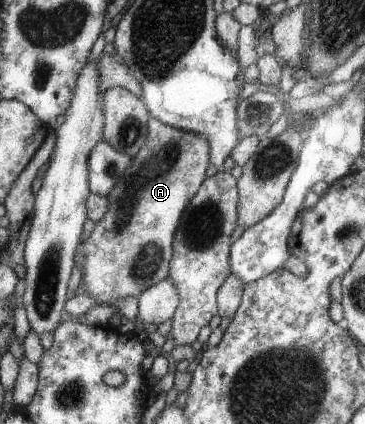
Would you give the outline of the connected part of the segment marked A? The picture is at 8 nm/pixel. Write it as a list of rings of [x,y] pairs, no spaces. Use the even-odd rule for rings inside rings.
[[[150,114],[146,132],[144,144],[130,160],[122,178],[118,178],[114,188],[108,192],[108,196],[105,196],[108,206],[104,216],[98,222],[94,222],[94,228],[90,230],[86,242],[83,243],[82,282],[86,288],[85,292],[88,292],[92,300],[100,306],[110,306],[128,296],[137,297],[146,288],[167,277],[174,230],[180,222],[186,204],[190,202],[190,198],[196,194],[196,190],[205,179],[204,170],[210,163],[208,142],[200,134],[166,126],[156,121]]]

